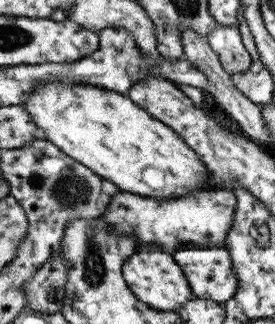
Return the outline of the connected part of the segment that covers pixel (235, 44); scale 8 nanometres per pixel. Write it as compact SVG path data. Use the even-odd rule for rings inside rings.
M219 25L206 35L210 47L221 61L222 67L229 73L246 73L252 65L252 57L242 44L238 27Z

